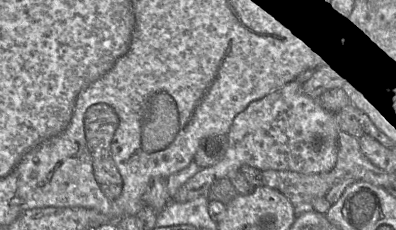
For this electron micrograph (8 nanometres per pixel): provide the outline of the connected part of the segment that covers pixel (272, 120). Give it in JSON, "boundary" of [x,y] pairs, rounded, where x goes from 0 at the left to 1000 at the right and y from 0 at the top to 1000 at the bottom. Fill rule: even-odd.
{"boundary":[[[742,348],[636,443],[591,517],[563,687],[540,722],[505,735],[447,826],[434,874],[465,883],[525,848],[543,787],[606,743],[614,717],[659,743],[717,739],[763,757],[838,739],[851,700],[854,591],[864,565],[848,491],[816,470],[803,430],[770,409],[763,365]]]}

